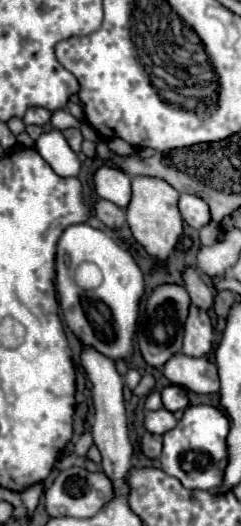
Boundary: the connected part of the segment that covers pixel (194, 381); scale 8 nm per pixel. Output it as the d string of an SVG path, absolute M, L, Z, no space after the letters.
M177 354L165 362L165 368L161 368L161 372L169 382L191 392L199 390L199 394L211 394L219 390L217 368L207 358Z

